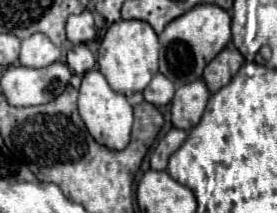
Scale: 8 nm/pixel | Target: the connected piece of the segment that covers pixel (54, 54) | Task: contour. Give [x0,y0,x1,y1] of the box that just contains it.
[19,33,61,69]

